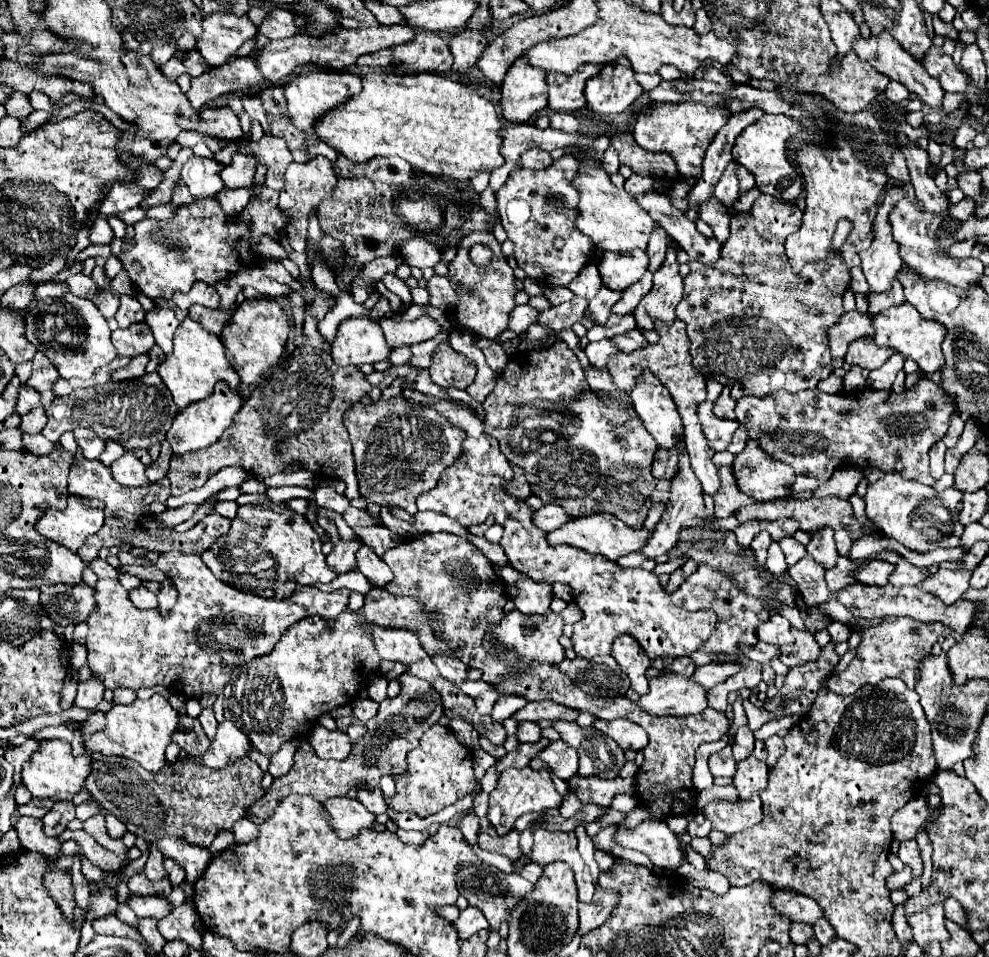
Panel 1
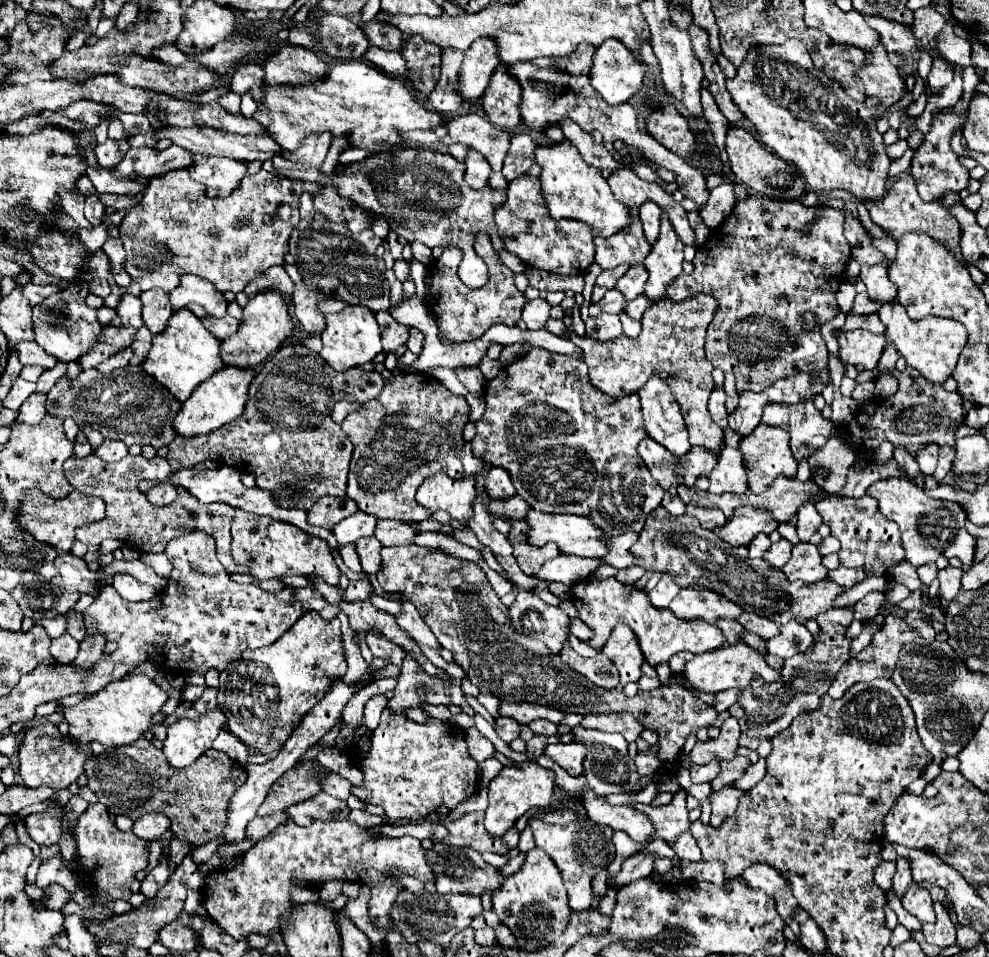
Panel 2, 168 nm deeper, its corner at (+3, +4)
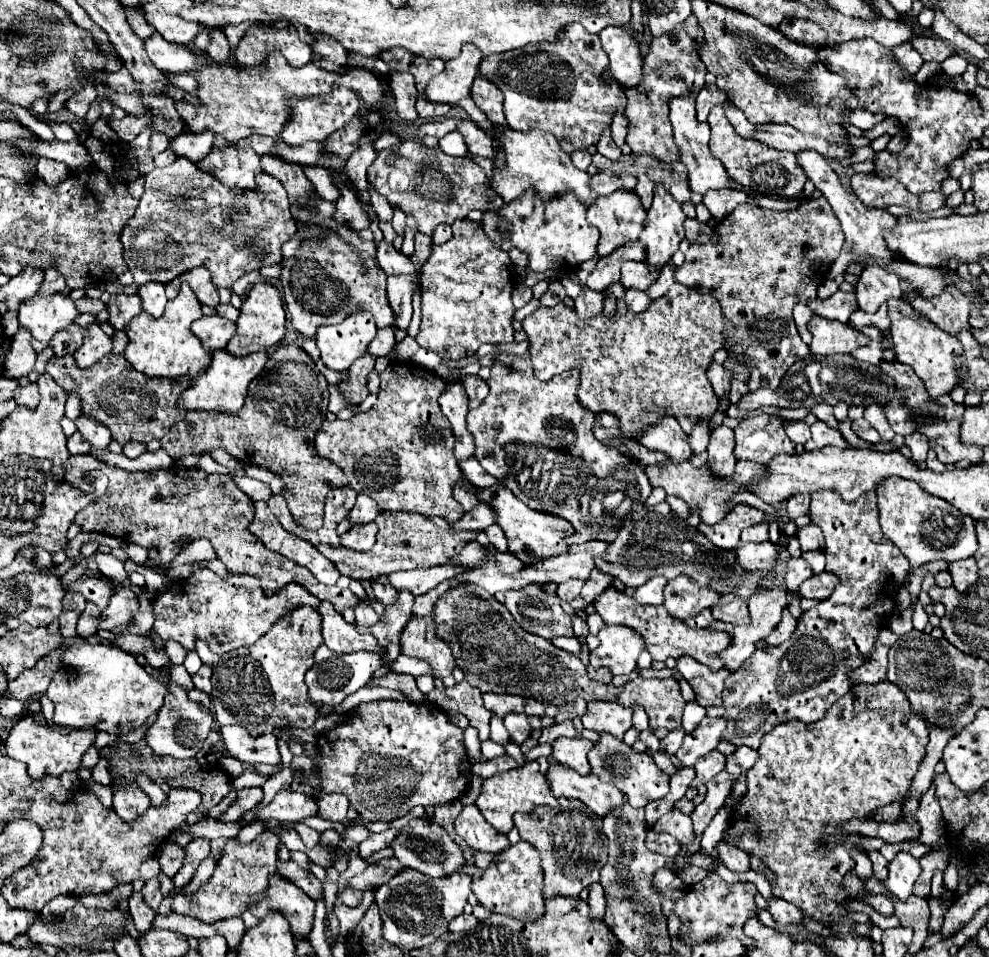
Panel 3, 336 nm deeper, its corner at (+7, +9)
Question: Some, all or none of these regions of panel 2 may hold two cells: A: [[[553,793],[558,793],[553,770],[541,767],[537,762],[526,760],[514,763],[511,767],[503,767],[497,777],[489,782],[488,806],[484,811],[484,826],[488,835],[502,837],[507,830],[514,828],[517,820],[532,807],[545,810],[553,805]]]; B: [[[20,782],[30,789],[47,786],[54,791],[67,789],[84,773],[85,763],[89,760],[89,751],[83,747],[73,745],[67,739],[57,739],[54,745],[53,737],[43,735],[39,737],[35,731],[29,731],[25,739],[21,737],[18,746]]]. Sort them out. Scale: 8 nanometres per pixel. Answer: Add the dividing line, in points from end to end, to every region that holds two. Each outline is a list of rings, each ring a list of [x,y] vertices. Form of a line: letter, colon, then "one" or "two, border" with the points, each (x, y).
A: one
B: one

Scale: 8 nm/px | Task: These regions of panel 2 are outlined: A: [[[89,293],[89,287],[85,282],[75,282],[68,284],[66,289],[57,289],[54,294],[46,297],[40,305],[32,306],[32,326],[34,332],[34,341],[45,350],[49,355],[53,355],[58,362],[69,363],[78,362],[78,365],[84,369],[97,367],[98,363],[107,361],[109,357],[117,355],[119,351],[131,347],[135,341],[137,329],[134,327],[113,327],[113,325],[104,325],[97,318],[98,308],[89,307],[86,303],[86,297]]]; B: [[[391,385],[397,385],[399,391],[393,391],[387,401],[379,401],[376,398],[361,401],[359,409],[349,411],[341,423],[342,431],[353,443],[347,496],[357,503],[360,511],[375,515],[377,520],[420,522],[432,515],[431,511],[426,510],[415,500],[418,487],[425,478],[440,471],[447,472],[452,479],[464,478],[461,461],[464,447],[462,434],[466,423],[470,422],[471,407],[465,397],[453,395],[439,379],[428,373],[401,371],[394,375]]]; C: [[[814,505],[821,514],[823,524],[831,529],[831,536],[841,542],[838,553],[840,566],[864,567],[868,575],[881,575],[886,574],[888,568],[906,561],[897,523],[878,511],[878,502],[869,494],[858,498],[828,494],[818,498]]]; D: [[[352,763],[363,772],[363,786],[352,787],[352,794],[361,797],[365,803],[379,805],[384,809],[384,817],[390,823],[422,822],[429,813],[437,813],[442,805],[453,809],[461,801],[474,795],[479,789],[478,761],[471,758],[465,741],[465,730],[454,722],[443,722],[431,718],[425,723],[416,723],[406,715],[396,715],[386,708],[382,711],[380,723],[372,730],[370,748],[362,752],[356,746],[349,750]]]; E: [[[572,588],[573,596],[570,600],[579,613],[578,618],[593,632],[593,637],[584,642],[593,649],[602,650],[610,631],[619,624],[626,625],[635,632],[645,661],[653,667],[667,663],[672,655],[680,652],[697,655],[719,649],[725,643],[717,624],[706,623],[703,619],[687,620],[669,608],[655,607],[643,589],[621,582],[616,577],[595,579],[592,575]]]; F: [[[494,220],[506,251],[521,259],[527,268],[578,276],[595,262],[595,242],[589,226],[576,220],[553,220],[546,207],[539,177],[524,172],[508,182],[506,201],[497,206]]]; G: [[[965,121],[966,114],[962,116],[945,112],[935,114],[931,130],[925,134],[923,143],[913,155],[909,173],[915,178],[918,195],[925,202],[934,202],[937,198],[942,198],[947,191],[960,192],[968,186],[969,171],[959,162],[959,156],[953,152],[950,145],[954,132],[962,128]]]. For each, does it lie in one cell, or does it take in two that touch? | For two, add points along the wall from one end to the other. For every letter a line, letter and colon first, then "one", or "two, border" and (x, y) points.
A: two, border (104, 325), (98, 344), (78, 361)
B: one
C: one
D: one
E: one
F: one
G: one

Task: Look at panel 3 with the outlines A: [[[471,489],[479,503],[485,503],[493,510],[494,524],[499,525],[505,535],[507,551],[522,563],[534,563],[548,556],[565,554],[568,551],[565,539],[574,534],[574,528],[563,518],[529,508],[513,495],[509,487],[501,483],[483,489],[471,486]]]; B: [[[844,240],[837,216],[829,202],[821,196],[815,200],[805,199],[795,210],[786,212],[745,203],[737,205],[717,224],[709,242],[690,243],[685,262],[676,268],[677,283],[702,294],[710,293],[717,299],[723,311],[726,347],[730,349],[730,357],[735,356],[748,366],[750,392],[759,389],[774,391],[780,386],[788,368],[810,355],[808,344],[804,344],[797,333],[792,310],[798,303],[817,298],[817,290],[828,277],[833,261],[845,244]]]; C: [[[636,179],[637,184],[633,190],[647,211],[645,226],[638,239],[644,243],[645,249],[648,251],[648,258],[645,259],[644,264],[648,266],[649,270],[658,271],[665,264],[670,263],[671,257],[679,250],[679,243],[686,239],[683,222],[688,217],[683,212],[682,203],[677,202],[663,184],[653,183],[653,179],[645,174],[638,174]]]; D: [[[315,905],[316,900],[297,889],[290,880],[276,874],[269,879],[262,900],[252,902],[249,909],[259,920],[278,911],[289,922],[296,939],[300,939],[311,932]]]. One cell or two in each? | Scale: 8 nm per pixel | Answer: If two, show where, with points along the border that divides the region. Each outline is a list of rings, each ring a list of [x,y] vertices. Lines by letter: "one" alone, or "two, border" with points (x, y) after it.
A: one
B: one
C: two, border (656, 183), (653, 187), (648, 210)
D: one

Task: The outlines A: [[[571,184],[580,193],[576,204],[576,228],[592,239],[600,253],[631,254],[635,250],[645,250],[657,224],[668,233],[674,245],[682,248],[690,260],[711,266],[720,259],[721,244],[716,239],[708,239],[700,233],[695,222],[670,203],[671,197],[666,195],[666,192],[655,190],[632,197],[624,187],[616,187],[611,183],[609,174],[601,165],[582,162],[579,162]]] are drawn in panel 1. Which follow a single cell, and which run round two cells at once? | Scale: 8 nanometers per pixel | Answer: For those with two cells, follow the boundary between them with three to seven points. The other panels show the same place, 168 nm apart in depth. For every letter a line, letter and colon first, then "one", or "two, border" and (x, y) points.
A: two, border (633, 197), (635, 202), (649, 214), (655, 223)

